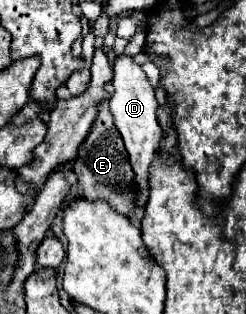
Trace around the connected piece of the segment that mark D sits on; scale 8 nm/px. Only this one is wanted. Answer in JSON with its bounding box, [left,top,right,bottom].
[110,56,162,208]

